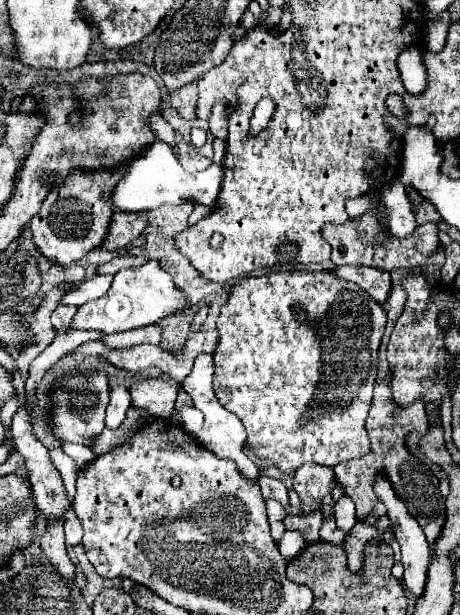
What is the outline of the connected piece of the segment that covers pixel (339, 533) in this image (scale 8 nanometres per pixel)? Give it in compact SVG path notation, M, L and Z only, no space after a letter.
M331 515L331 519L327 519L327 521L323 523L319 535L321 535L323 541L331 541L331 543L335 543L335 545L343 545L343 543L347 541L347 537L349 537L349 531L339 529L337 523L335 523L334 516Z

